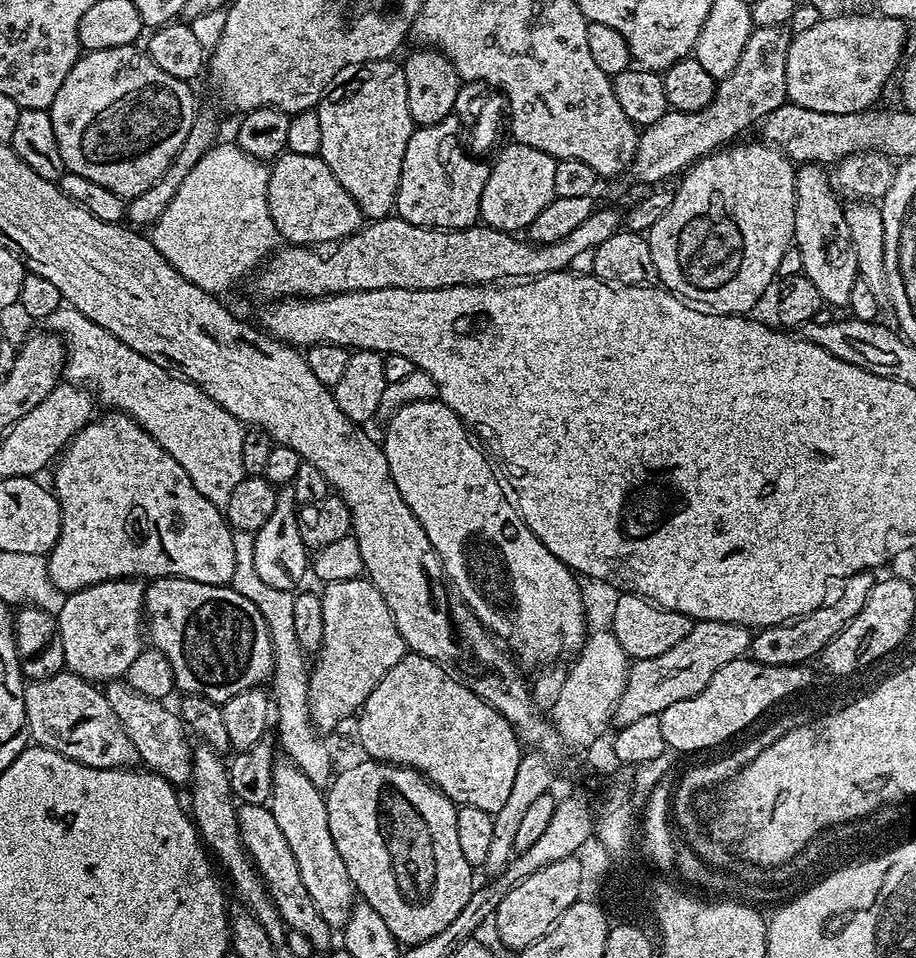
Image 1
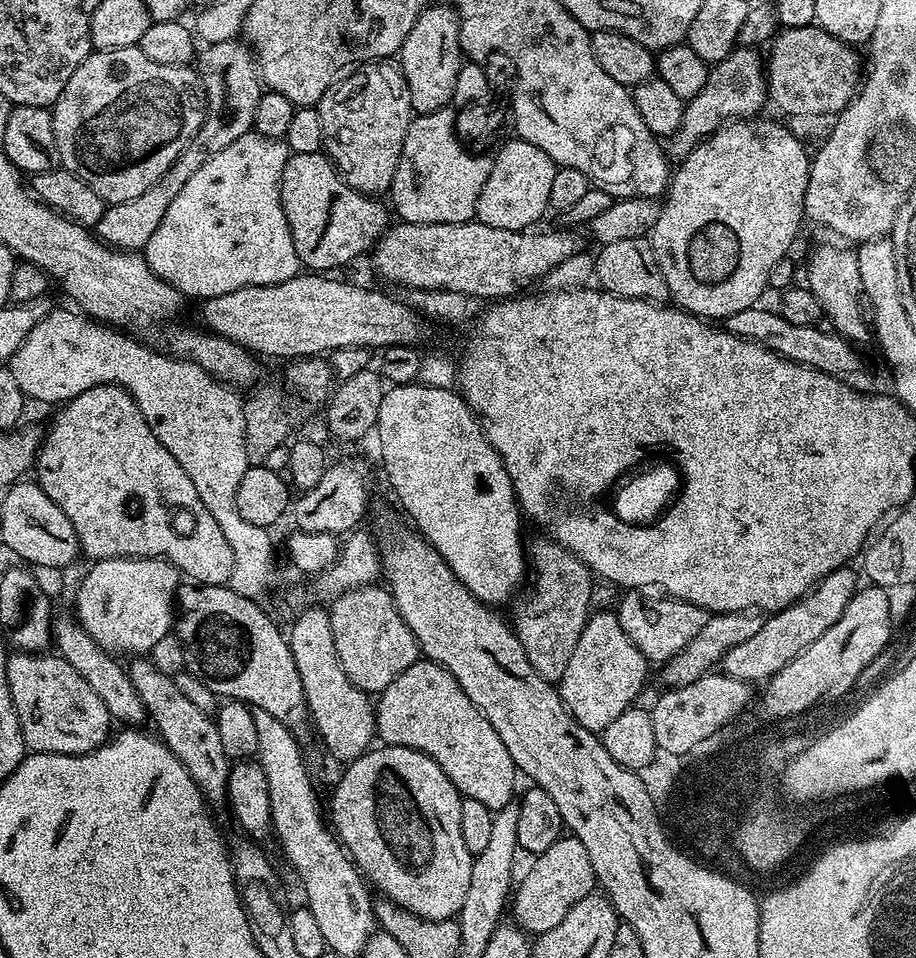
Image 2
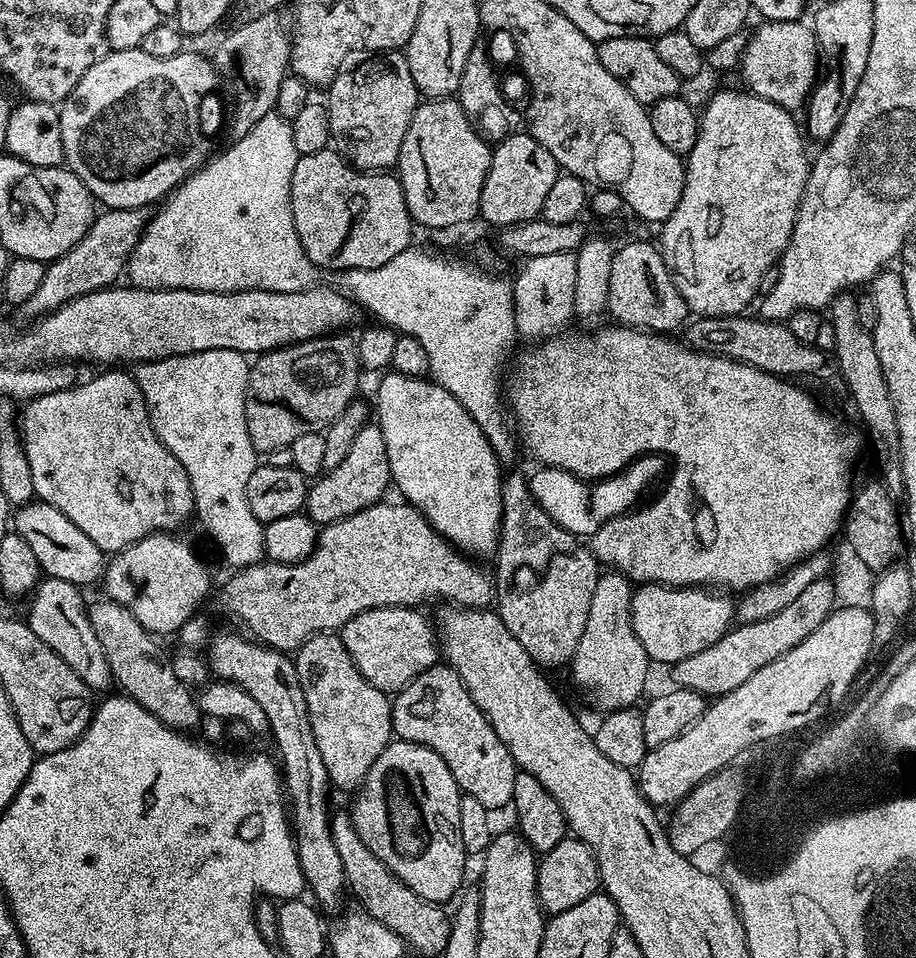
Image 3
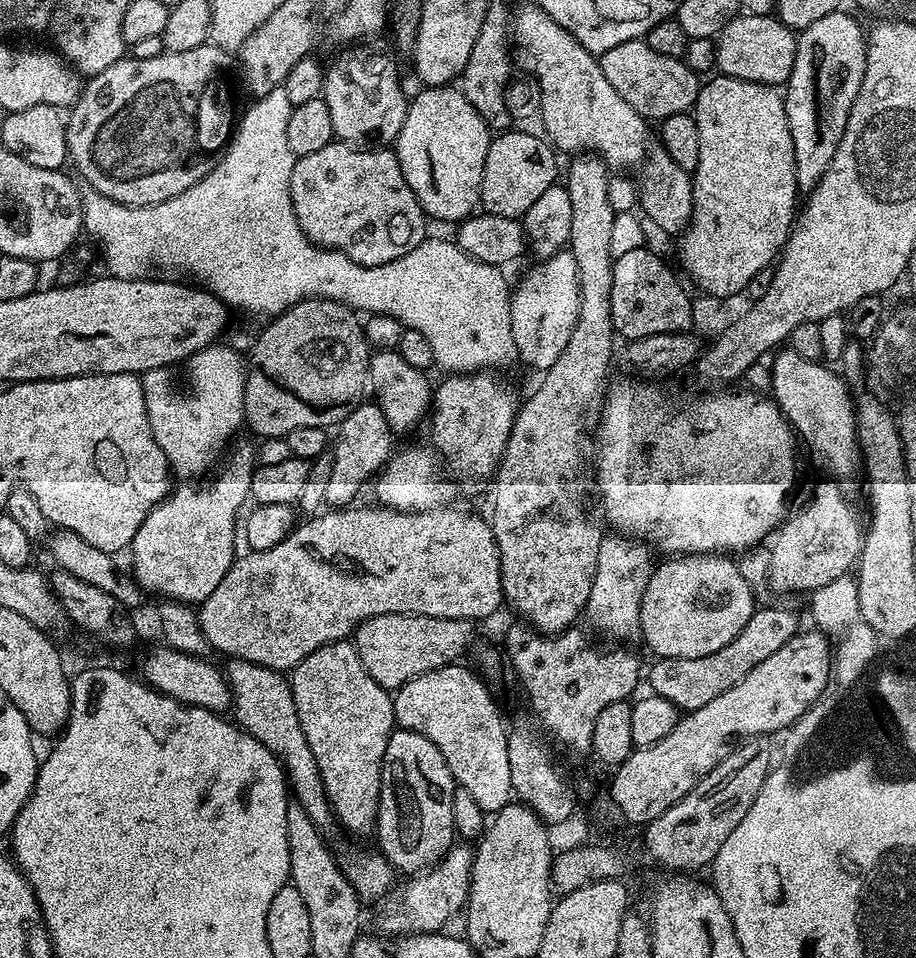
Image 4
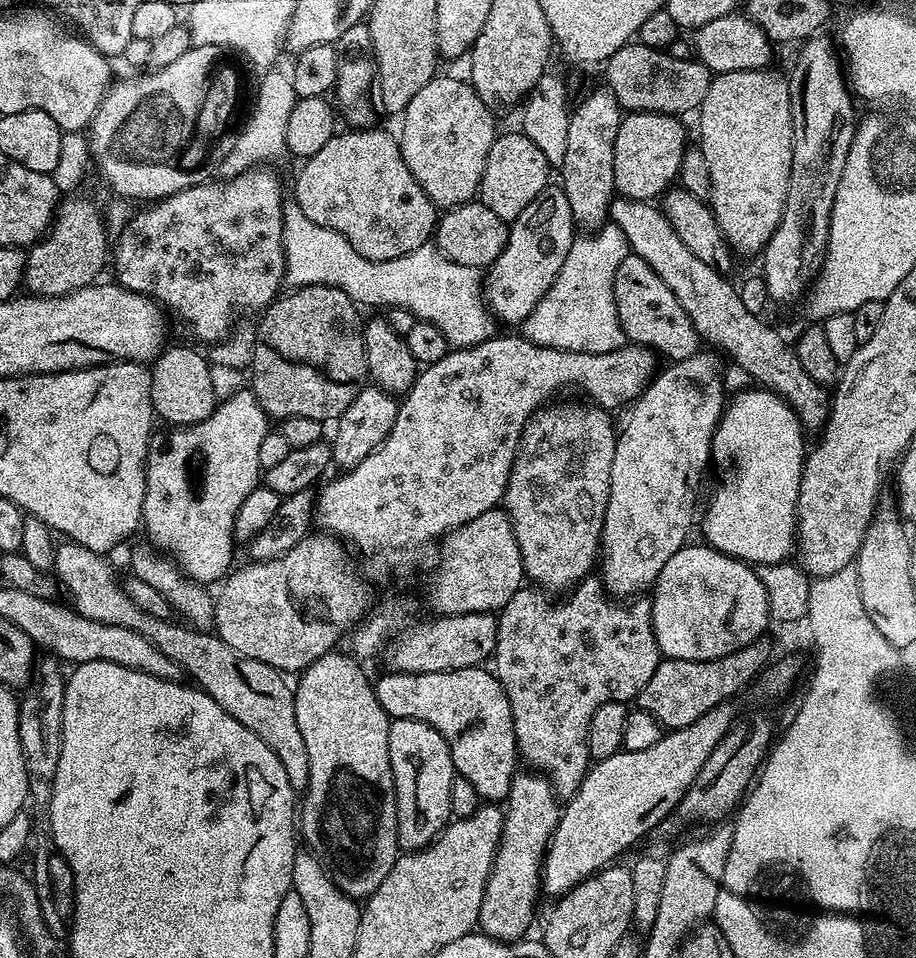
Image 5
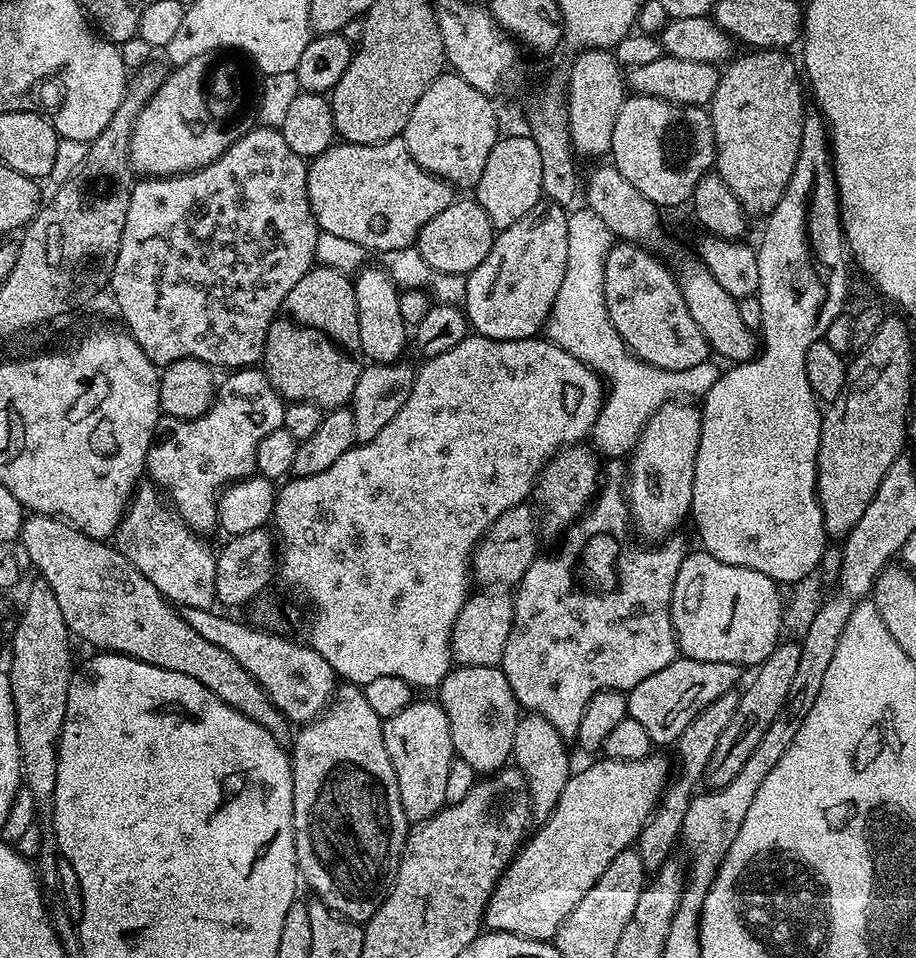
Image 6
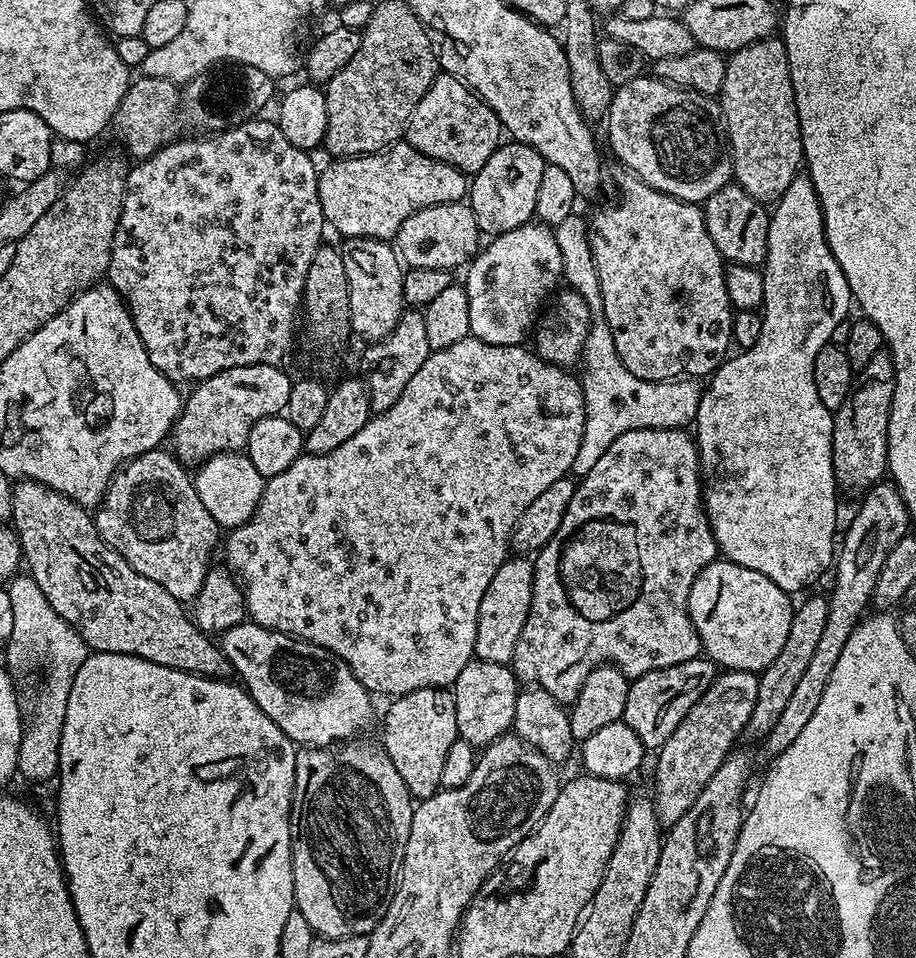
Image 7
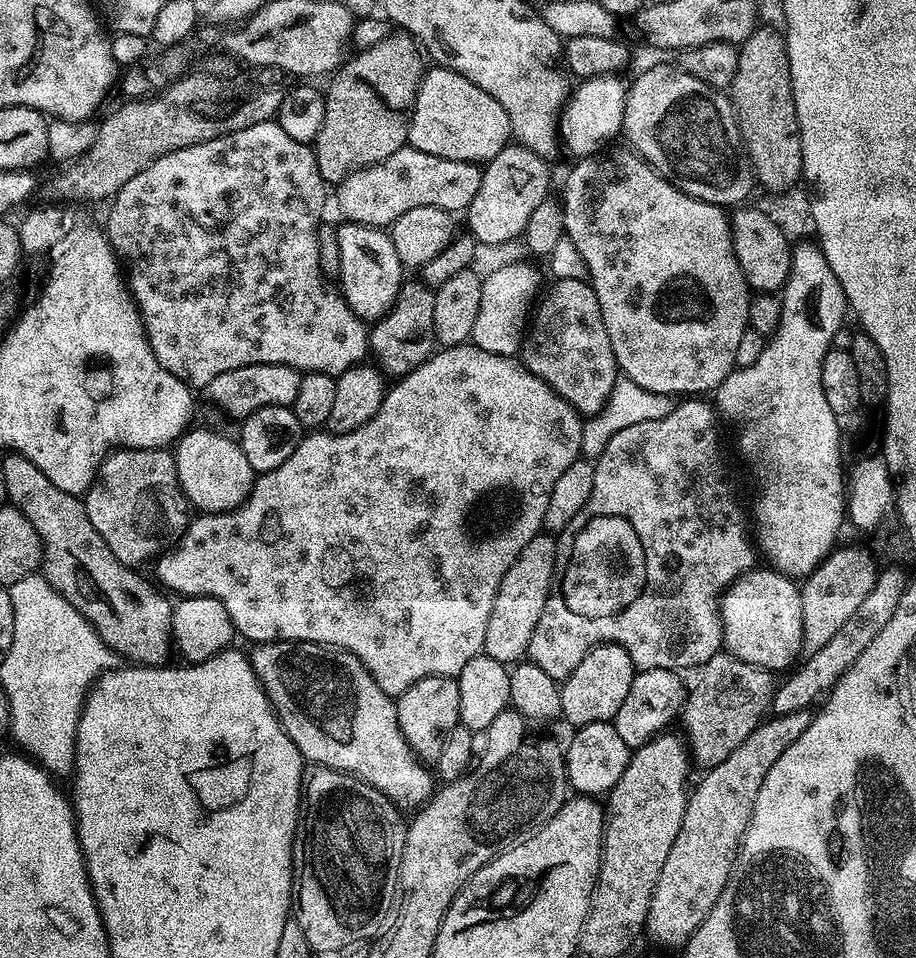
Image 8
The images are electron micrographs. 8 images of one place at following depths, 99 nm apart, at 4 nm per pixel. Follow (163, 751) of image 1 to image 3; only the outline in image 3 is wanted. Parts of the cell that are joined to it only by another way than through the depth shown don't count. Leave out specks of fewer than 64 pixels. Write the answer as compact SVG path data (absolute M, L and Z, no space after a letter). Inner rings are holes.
M44 576L30 593L32 601L28 604L26 623L30 626L30 630L34 630L34 634L38 634L38 638L42 638L42 642L46 642L46 646L50 646L50 650L58 654L58 658L62 658L62 662L66 662L66 666L70 666L70 670L74 670L74 674L78 674L78 678L82 678L82 682L86 682L88 688L99 690L99 688L113 687L110 666L106 666L106 654L98 642L98 634L94 634L94 626L90 626L88 604L80 592L83 591L77 585L66 582L62 578Z

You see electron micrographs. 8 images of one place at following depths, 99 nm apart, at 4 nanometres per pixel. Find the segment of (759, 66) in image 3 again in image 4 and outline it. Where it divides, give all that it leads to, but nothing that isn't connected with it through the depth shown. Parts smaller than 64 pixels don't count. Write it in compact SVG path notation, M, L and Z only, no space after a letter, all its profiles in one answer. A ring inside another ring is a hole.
M737 14L715 37L715 67L723 75L733 76L746 82L787 85L796 61L798 36L775 15L750 16Z

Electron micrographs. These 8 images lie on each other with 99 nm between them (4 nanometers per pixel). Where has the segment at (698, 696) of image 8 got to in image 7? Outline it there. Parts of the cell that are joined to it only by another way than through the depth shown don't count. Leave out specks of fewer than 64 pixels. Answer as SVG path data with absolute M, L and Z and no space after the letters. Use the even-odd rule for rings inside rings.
M724 670L717 675L716 681L708 687L706 694L698 698L694 706L690 706L690 714L678 722L678 730L666 738L666 742L660 745L656 756L656 817L661 826L671 826L698 802L698 794L706 790L706 782L714 778L714 770L722 766L722 762L727 756L731 756L737 747L736 739L739 741L744 735L746 722L750 722L750 714L754 711L754 702L758 702L758 682L759 675L754 672L733 672Z

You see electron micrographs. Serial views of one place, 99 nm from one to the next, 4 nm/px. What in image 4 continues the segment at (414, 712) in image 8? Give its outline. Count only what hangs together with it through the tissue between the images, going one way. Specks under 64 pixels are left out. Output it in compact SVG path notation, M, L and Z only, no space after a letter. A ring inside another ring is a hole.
M405 728L393 731L386 746L384 768L380 771L380 805L376 811L374 829L374 837L376 836L377 842L380 843L377 844L379 851L383 852L393 869L400 871L401 868L402 871L408 872L404 874L419 873L440 863L440 859L452 849L457 839L452 795L457 787L446 766L446 758L442 758L438 746L434 746L430 738L422 738L422 734Z

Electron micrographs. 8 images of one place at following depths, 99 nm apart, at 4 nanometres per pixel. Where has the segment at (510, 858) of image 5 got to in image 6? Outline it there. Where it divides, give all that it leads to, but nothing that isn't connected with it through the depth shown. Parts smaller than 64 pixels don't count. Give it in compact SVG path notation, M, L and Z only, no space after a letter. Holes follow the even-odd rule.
M524 714L516 721L511 759L520 769L528 784L528 797L532 800L532 814L537 821L547 820L556 808L558 798L566 786L574 765L568 761L569 745L560 737L558 730L546 722L546 718L535 714Z

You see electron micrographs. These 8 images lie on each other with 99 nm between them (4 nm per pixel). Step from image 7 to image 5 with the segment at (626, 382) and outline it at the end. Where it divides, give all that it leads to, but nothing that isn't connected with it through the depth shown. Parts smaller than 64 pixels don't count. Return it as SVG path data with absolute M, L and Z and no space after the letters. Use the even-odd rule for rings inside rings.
M606 222L591 234L580 235L573 239L570 254L566 254L550 290L525 318L522 335L538 346L563 352L602 354L618 350L624 347L626 337L614 302L614 274L630 255L626 234L616 224Z

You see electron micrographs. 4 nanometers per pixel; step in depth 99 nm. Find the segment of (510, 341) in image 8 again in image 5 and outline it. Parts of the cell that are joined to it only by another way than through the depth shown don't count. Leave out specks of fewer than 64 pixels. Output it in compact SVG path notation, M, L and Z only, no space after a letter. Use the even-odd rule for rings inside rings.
M560 186L544 188L542 194L538 194L538 198L534 198L534 202L530 202L530 206L526 206L526 210L522 210L522 214L518 214L518 218L511 221L506 246L497 260L486 269L486 275L483 277L484 300L488 303L488 311L501 325L523 325L534 306L542 302L546 290L550 290L558 270L562 270L562 262L566 262L566 254L570 254L573 239L574 225L570 214L570 201Z

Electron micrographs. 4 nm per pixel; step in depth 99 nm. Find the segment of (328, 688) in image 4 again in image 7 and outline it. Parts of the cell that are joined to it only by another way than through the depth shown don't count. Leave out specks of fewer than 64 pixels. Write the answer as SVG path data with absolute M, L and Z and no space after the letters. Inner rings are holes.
M344 742L335 750L301 747L294 766L292 877L295 911L310 922L317 937L325 940L368 936L380 925L400 882L400 867L410 838L414 797L408 793L406 782L402 782L402 774L394 770L394 762L390 762L379 743L356 743Z

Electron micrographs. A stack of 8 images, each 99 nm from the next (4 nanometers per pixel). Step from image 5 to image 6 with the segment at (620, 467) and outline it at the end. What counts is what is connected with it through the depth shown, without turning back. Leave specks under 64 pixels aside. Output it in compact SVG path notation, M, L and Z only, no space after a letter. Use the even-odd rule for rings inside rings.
M673 402L664 404L650 418L642 430L635 448L626 464L626 495L628 514L635 531L645 536L648 542L663 542L673 535L672 532L683 520L689 519L694 494L694 462L698 458L700 441L700 408L692 402Z

